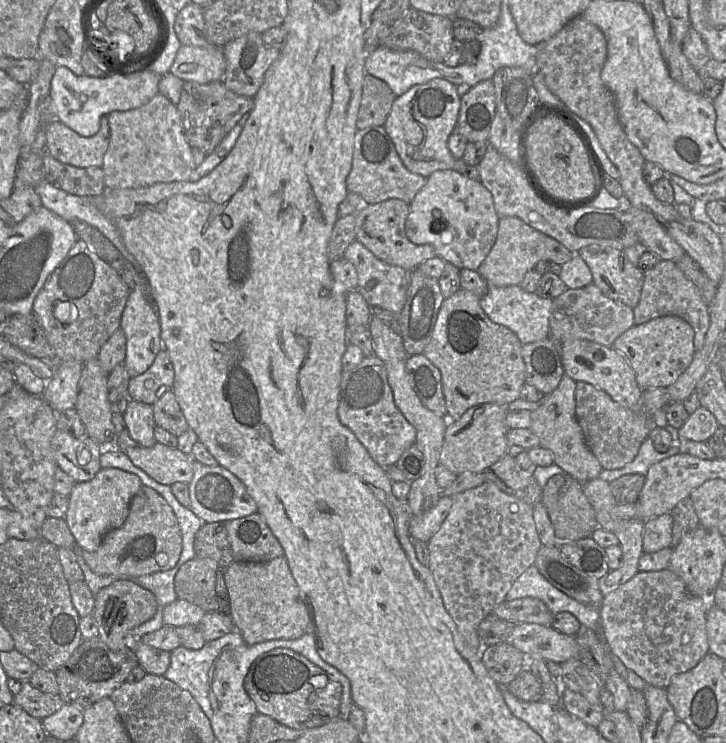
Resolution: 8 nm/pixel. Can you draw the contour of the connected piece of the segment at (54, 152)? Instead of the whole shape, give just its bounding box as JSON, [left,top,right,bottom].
[46,115,110,168]

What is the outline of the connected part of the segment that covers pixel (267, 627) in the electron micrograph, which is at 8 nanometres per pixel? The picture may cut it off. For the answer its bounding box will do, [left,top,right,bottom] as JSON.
[223,556,312,645]

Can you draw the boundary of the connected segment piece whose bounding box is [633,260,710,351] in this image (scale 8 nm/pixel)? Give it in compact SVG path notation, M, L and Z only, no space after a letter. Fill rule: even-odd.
M660 260L652 269L644 273L644 281L639 302L633 308L634 324L640 325L661 316L678 316L694 329L694 349L703 347L709 328L709 306L702 298L695 284L689 280L671 260Z

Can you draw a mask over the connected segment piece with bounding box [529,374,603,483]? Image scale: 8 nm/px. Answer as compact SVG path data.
M564 374L558 387L551 394L545 395L539 407L531 411L529 429L538 437L540 446L551 451L554 464L559 466L564 473L584 483L598 478L603 468L588 448L576 419L575 390L576 382Z

